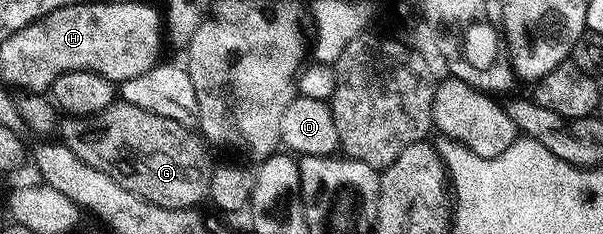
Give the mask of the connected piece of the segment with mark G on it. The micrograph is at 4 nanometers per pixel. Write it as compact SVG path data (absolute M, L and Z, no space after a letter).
M115 103L95 117L63 116L56 133L76 159L84 159L88 167L104 171L120 187L154 205L190 211L193 205L209 198L212 160L206 154L207 146L197 136L194 138L187 126L140 111L140 107Z

